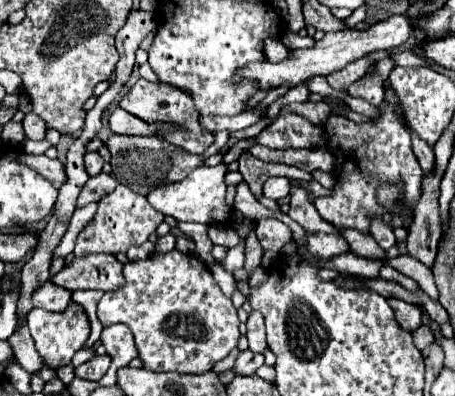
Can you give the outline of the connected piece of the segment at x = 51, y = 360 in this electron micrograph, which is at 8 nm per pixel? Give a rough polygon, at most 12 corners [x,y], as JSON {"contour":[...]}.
{"contour":[[78,304],[62,314],[34,308],[28,330],[52,370],[70,364],[88,340]]}

